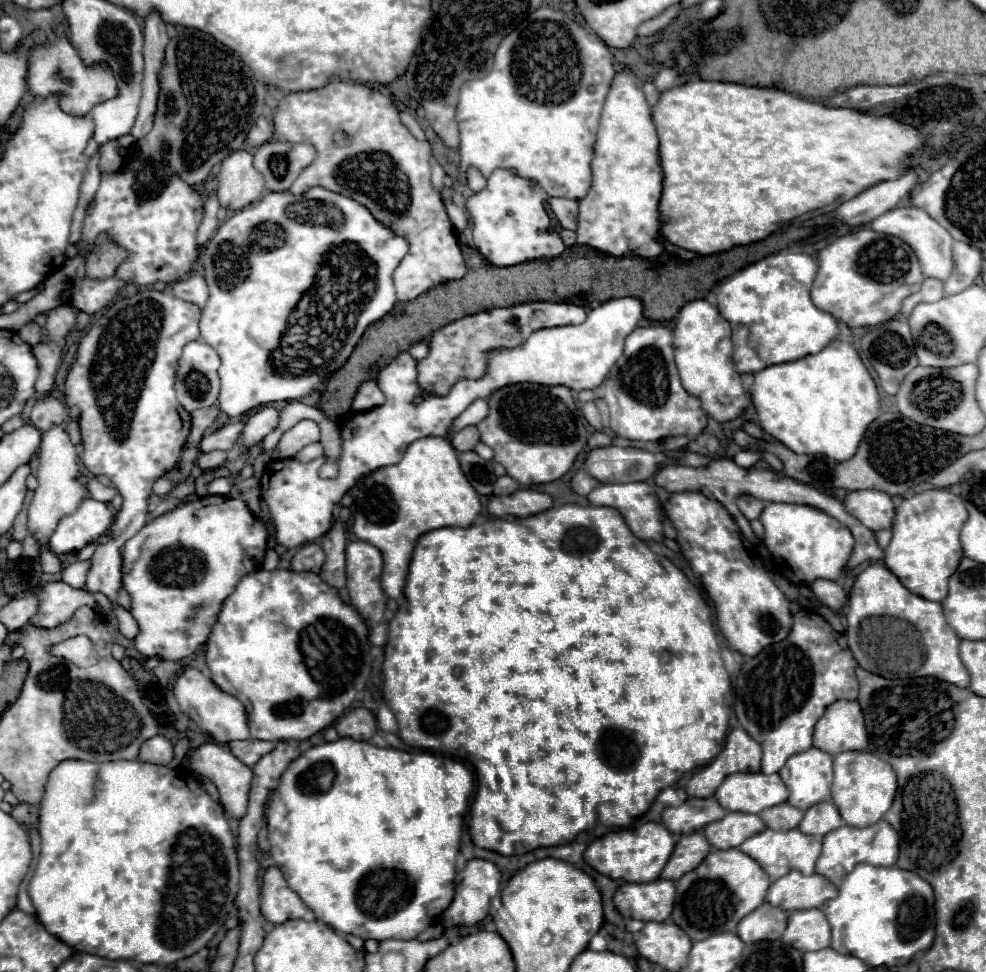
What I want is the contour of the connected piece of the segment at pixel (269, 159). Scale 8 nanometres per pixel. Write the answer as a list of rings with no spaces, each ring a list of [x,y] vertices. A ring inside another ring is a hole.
[[[267,142],[253,154],[253,166],[265,178],[265,188],[271,192],[287,192],[295,178],[315,158],[315,148],[309,144]]]

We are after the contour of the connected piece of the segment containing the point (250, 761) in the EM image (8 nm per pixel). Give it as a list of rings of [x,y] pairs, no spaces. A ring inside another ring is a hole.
[[[235,740],[227,744],[229,750],[247,766],[253,766],[261,756],[271,752],[275,748],[275,742],[265,742],[265,740]]]

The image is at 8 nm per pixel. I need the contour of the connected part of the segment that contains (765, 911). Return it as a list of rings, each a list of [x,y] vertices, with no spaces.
[[[765,902],[737,924],[737,934],[745,944],[761,940],[779,940],[785,932],[785,924],[787,912]]]

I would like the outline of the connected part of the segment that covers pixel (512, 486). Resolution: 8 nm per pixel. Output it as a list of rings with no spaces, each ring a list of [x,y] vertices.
[[[501,476],[497,482],[495,482],[495,488],[493,488],[493,494],[513,494],[517,490],[517,480],[513,480],[511,476]]]

